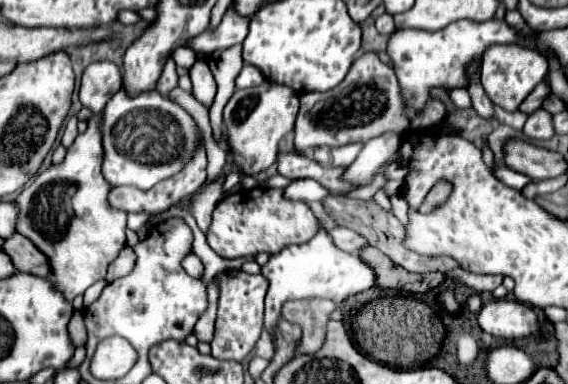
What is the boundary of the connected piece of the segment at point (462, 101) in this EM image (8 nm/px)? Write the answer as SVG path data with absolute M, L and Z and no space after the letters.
M444 89L448 93L448 99L456 105L456 107L472 107L470 99L468 99L468 91L466 89Z

